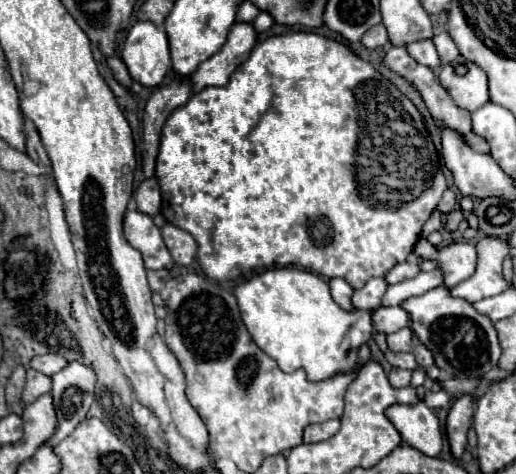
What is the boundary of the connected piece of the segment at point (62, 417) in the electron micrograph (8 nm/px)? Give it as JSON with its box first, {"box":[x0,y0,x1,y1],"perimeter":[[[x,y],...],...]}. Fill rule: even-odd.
{"box":[47,362,95,446],"perimeter":[[[71,362],[51,376],[51,384],[53,406],[57,412],[57,430],[47,440],[47,444],[55,446],[65,436],[69,436],[79,422],[85,420],[95,396],[95,372],[79,362]]]}

